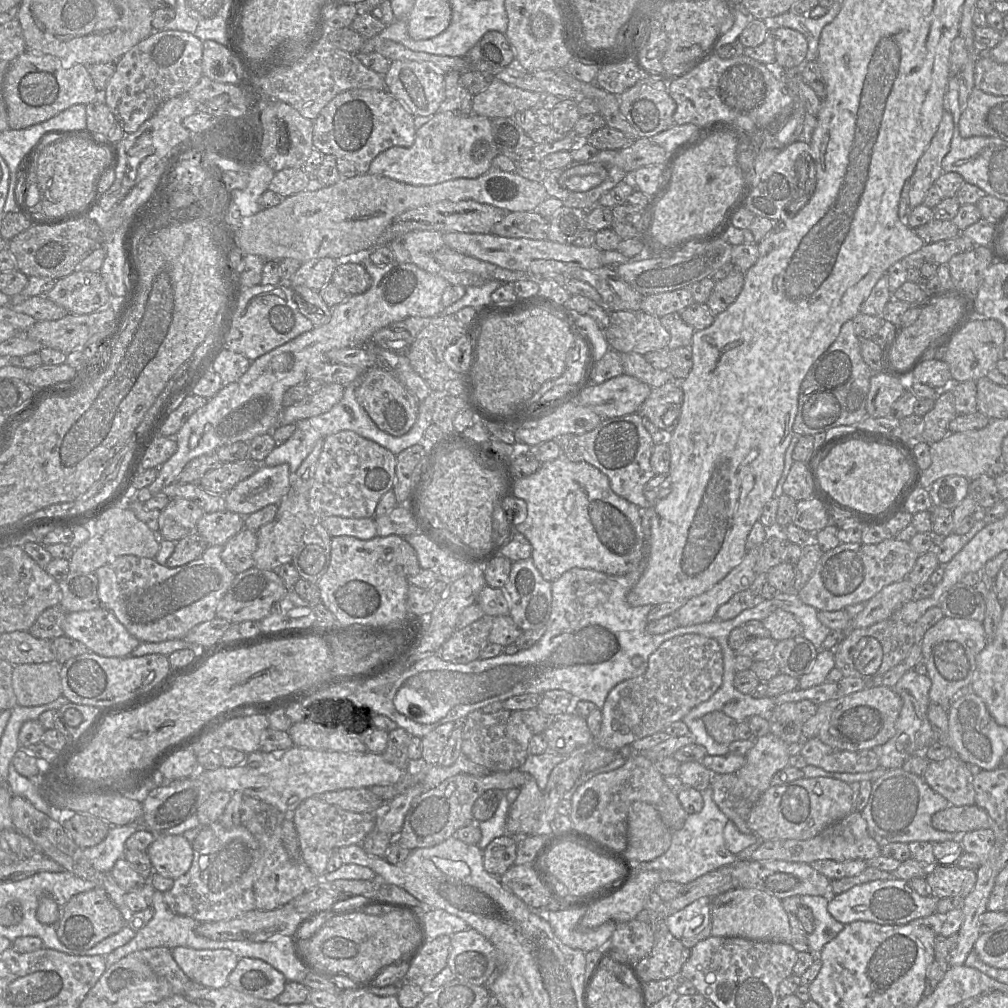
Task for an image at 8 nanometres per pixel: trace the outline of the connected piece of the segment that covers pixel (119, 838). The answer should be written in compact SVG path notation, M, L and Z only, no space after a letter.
M140 822L124 826L112 826L101 843L84 848L83 854L97 871L110 872L116 861L123 858L127 839L140 828Z

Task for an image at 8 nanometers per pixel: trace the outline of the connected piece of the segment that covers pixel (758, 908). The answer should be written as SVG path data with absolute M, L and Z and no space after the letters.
M733 888L711 898L711 935L789 944L791 929L781 900L753 888Z

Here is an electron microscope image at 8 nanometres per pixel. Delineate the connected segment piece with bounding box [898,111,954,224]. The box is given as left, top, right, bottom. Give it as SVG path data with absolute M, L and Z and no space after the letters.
M944 111L929 146L918 160L913 174L903 186L898 210L903 223L907 224L911 211L923 203L929 188L943 173L941 163L950 150L953 133L953 116L949 111Z

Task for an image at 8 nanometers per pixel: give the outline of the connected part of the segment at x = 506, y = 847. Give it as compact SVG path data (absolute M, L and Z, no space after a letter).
M509 834L492 840L483 850L484 869L492 876L501 877L517 856L517 838Z

